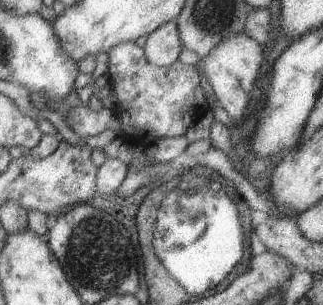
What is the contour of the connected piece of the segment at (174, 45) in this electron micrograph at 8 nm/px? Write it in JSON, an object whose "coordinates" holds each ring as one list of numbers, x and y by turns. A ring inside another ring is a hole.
{"coordinates":[[173,19,148,33,143,49,144,56,150,64,167,67,177,60,177,55,182,47,176,20]]}

